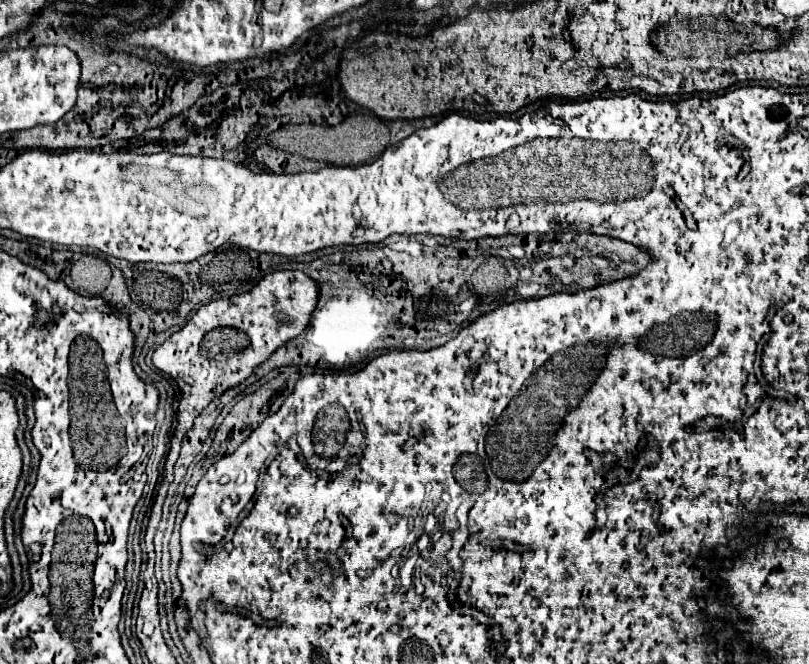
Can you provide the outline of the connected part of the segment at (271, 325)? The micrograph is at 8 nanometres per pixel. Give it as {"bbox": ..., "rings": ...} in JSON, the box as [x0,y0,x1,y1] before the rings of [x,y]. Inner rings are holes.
{"bbox":[153,271,319,451],"rings":[[[273,271],[269,275],[265,275],[251,291],[235,295],[235,297],[227,297],[227,299],[217,299],[211,301],[209,305],[203,305],[193,319],[177,333],[173,333],[155,353],[153,353],[153,365],[171,375],[181,393],[181,405],[179,405],[179,415],[177,415],[177,429],[175,429],[175,437],[173,441],[173,451],[177,451],[175,447],[179,447],[179,443],[183,441],[185,433],[191,429],[193,419],[217,397],[221,397],[227,389],[239,385],[241,381],[245,381],[253,369],[267,361],[283,343],[287,343],[289,339],[295,339],[299,333],[303,333],[303,329],[309,325],[311,313],[317,307],[319,301],[319,287],[317,283],[305,275],[303,271]]]}

